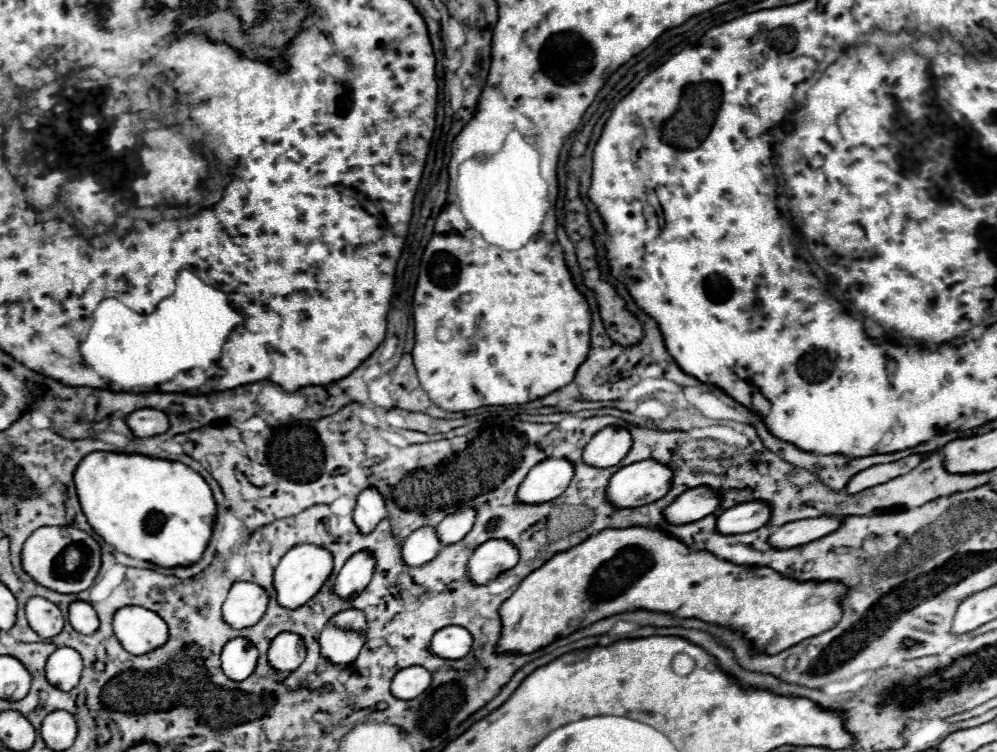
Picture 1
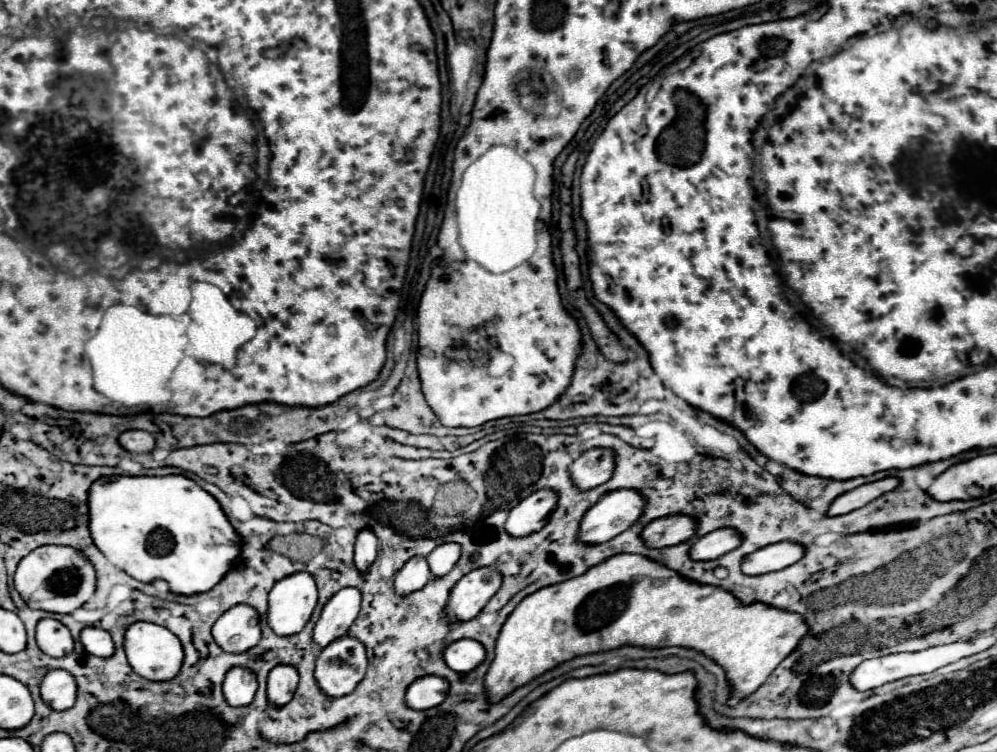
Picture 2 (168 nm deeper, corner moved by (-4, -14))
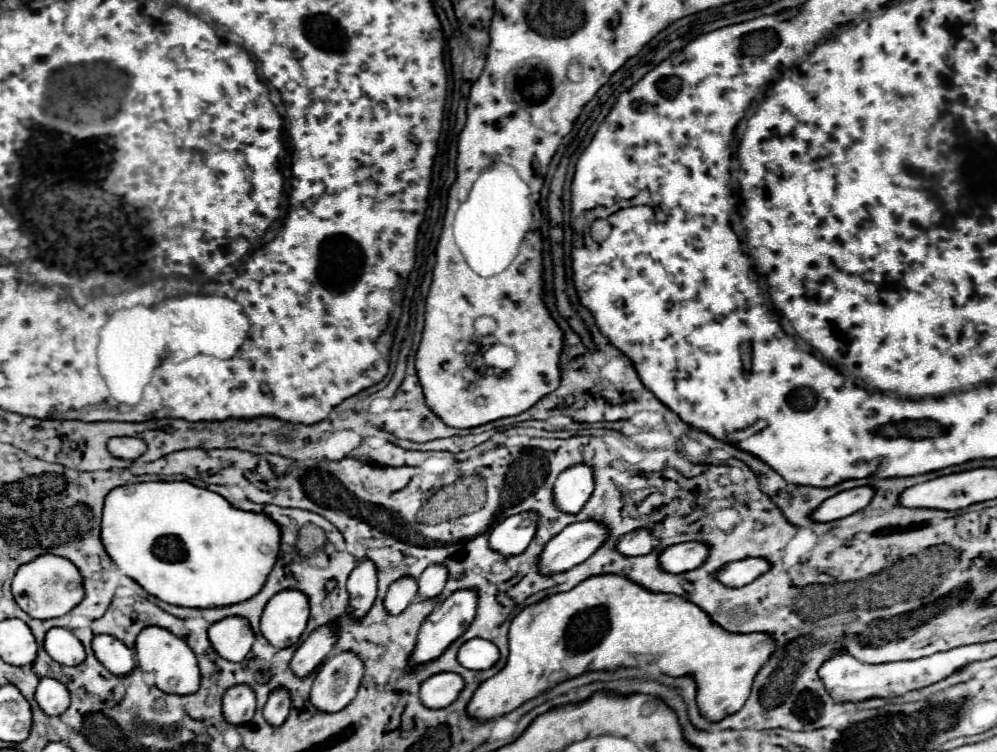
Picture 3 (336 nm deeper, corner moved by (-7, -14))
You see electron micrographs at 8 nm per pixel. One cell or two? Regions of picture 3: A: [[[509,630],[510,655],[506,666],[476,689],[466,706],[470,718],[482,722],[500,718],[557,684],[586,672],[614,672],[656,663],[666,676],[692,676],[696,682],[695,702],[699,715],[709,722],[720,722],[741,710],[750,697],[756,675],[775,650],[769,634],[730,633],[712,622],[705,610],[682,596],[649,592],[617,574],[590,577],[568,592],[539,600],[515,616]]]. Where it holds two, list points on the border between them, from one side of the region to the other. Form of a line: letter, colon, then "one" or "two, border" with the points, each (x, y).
A: one

